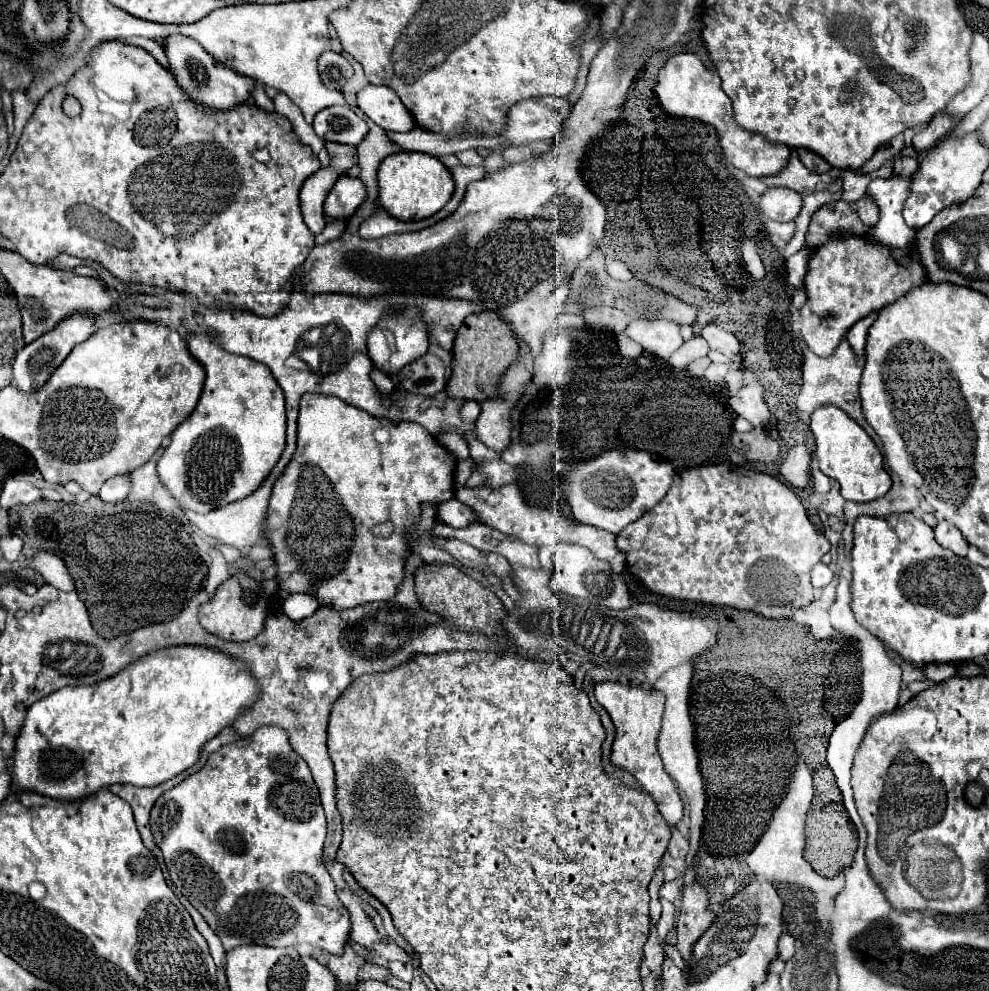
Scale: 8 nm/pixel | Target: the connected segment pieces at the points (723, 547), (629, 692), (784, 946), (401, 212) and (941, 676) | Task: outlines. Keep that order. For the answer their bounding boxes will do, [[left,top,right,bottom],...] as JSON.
[[617,463,831,619],[595,681,683,825],[779,931,795,961],[379,151,455,221],[923,665,955,683]]

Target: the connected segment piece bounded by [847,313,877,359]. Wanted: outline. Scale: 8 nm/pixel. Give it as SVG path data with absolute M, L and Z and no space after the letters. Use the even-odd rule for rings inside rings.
M871 313L867 319L861 319L859 323L855 323L855 325L849 329L849 333L847 333L847 341L849 341L849 345L851 345L851 349L853 349L853 353L855 353L857 359L861 359L861 357L865 355L867 329L869 329L869 325L875 321L875 317L877 317L877 313Z

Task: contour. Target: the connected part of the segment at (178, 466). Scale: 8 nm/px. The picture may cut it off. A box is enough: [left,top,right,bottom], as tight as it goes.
[157,333,285,513]

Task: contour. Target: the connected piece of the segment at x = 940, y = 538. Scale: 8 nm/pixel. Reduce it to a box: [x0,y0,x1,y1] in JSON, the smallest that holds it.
[935,521,969,557]

